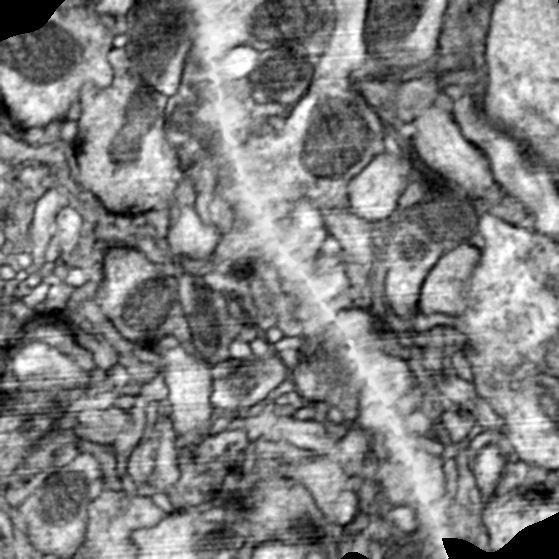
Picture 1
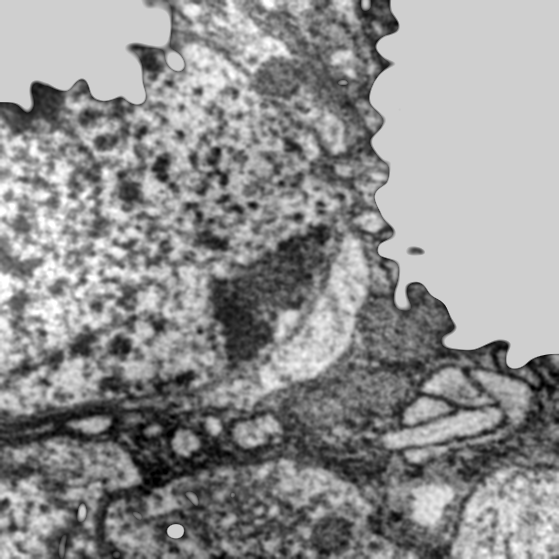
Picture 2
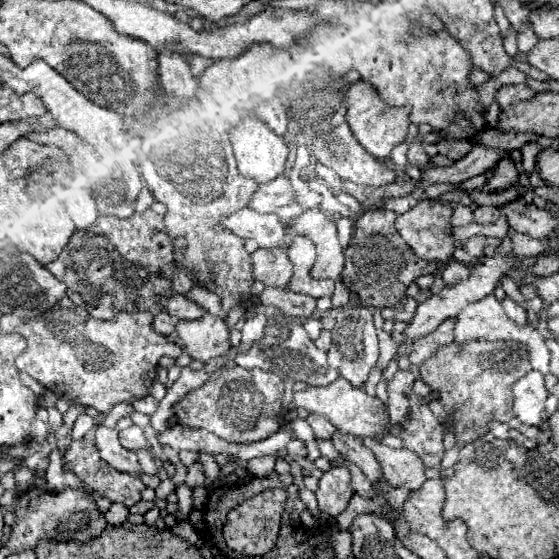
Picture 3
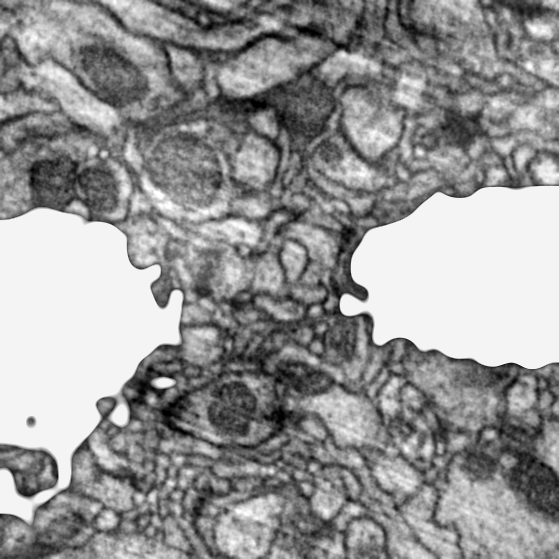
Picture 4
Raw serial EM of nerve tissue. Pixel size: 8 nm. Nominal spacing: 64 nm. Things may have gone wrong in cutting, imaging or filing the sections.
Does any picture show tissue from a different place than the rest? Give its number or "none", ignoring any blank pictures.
2

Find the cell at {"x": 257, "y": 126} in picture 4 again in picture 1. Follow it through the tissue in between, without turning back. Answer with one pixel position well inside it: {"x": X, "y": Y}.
{"x": 414, "y": 193}

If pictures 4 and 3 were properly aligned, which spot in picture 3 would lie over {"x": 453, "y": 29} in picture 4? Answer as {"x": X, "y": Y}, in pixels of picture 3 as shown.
{"x": 460, "y": 23}

